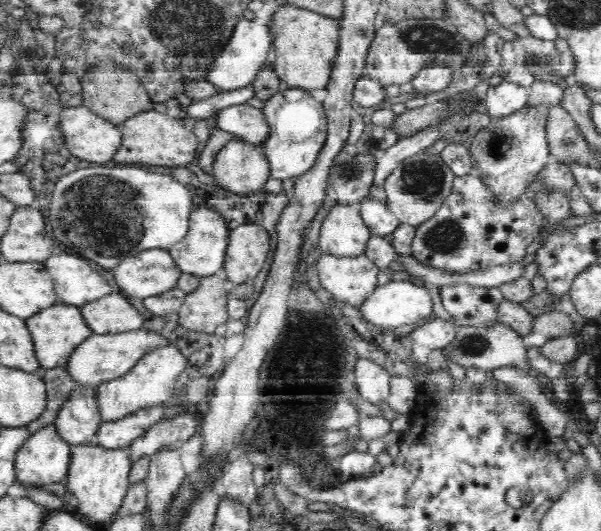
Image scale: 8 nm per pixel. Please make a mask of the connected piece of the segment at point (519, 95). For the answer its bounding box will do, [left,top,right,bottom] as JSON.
[482,80,529,120]

